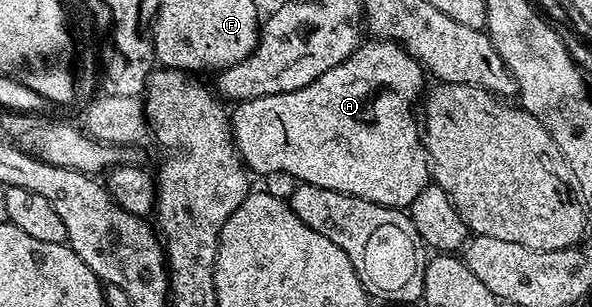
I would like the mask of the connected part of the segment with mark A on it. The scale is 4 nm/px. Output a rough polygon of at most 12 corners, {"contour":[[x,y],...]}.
{"contour":[[371,38],[238,105],[239,159],[381,206],[432,183],[425,70]]}

